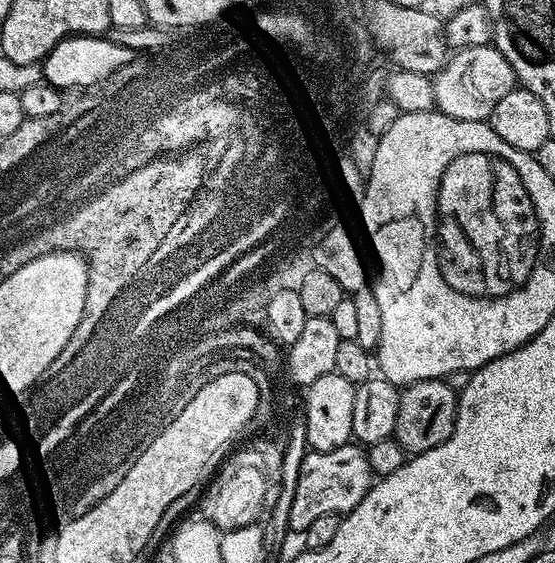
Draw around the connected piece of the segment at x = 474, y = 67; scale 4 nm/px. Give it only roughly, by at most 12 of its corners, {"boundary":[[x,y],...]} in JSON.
{"boundary":[[468,46],[433,75],[436,106],[486,122],[516,88],[498,47]]}

